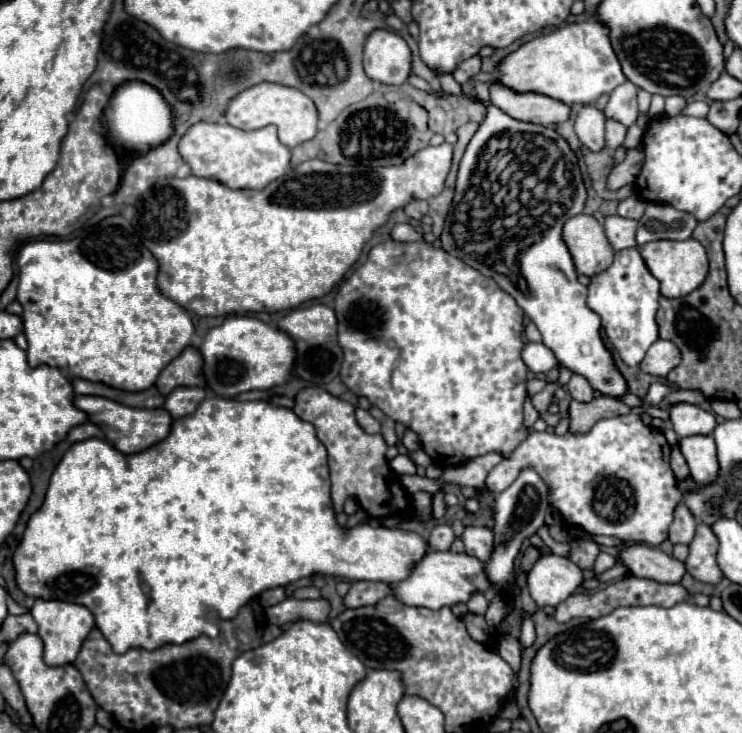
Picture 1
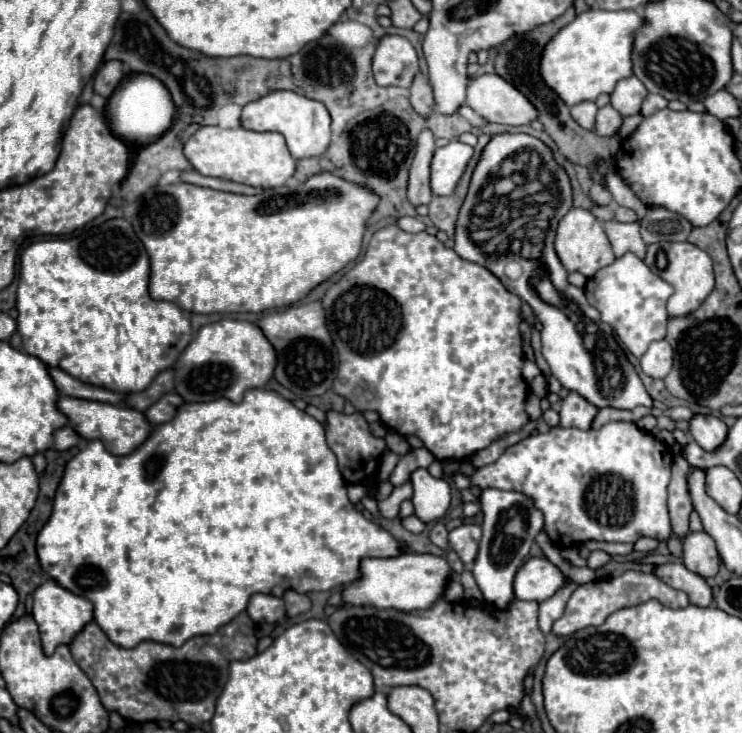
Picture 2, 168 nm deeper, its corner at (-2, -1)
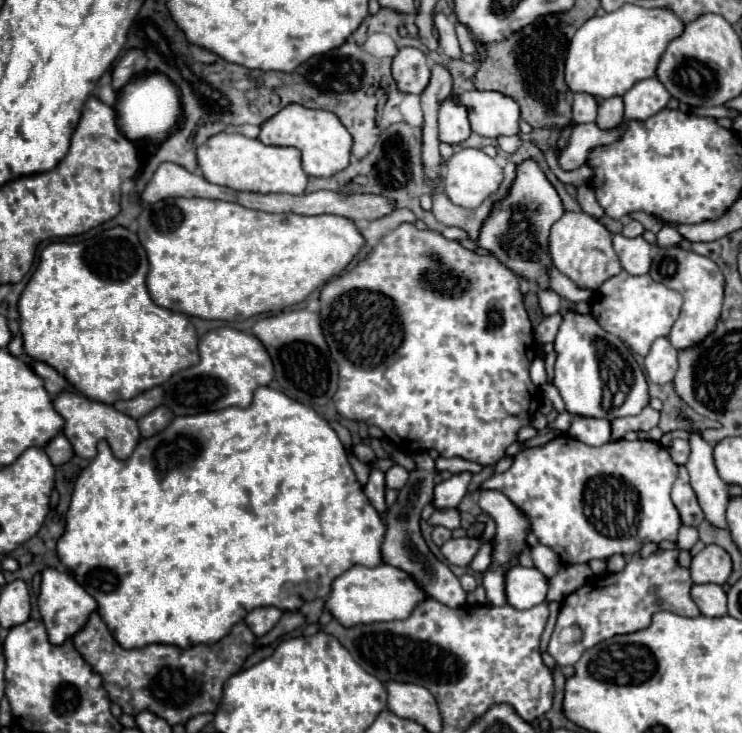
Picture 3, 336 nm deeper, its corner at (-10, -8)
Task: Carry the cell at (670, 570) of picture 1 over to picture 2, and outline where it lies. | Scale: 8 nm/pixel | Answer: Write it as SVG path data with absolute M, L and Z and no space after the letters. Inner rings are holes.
M682 563L678 565L658 565L654 571L664 583L668 583L674 589L680 589L688 595L692 605L698 607L708 607L714 599L712 599L712 589L706 583L704 577L688 571Z

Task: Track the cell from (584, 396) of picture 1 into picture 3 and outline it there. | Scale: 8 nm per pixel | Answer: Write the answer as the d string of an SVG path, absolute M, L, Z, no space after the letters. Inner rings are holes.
M572 416L568 434L588 446L602 446L606 440L610 440L610 422L586 416Z

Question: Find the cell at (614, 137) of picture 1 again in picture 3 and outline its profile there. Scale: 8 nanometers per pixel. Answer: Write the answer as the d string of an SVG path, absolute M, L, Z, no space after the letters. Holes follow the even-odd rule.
M616 96L616 98L608 98L600 104L598 108L598 120L596 124L602 128L602 130L610 130L610 128L616 128L620 122L622 122L622 114L624 114L624 104L622 104L622 98Z

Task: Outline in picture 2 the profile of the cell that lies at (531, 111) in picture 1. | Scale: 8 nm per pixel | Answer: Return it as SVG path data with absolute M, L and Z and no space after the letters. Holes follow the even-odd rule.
M496 73L480 75L468 83L466 105L490 123L528 125L538 117L534 105Z

